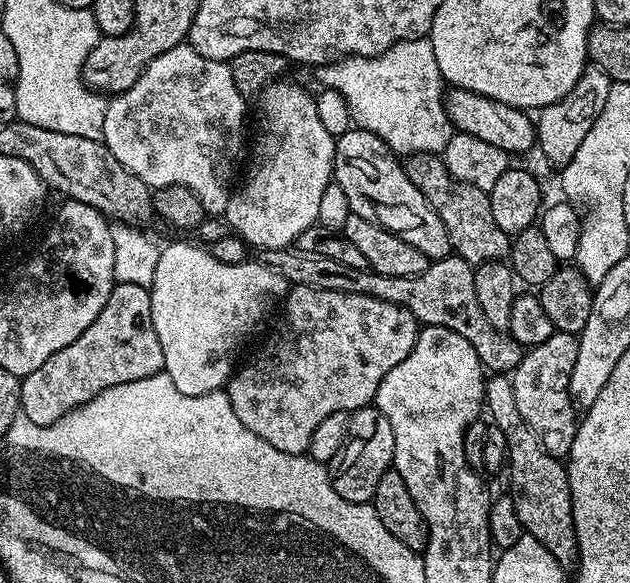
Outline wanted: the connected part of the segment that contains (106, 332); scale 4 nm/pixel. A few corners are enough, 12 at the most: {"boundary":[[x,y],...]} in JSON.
{"boundary":[[118,283],[97,320],[21,379],[48,426],[164,373],[151,291]]}

